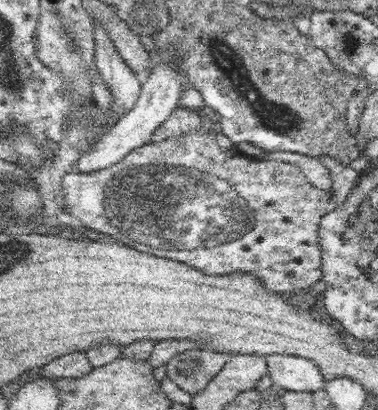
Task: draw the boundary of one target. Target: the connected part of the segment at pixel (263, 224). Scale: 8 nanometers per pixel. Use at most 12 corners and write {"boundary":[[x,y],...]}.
{"boundary":[[204,128],[63,179],[119,243],[283,296],[331,193]]}

